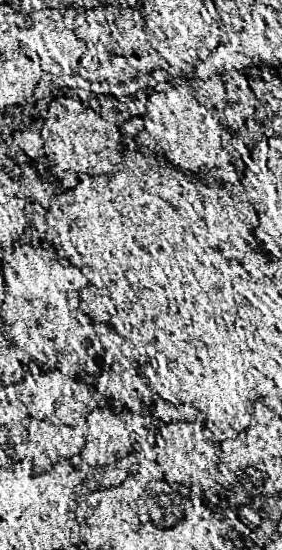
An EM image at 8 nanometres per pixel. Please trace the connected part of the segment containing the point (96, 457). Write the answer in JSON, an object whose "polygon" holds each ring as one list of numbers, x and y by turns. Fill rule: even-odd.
{"polygon":[[94,407,84,425,84,449,80,457,88,465,108,465,133,451,134,435,125,427,122,415,110,407]]}

